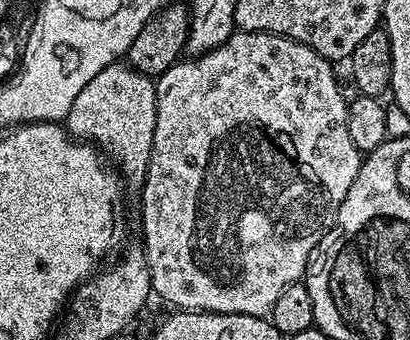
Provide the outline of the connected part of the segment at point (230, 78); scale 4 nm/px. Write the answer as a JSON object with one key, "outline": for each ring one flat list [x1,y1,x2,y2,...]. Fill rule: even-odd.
{"outline":[[236,31,222,44,213,50,209,50,204,56,180,59,178,64,169,66,165,74,161,74,155,80,155,93,157,94,157,126,153,126,153,150,149,154,149,170,145,174,145,182,141,189,143,195,143,241,141,247,147,256,147,265,151,275,151,291,156,297,160,296,170,307,175,310,190,310,192,312,224,312,225,314,245,314,246,316,266,317,273,310,273,302,281,295,285,286,300,283,304,279,309,262,309,254,321,242,323,235,333,226,337,218,337,210,341,202,345,202,345,194,349,194,349,186,353,186,353,178,357,178,361,153,357,146,353,146,353,138,349,138,349,126,347,125,348,97,343,97,339,89,339,80,335,77,332,61,326,60,321,54,317,54,309,46,301,42,291,40,287,36,274,36,272,32,241,32]]}

